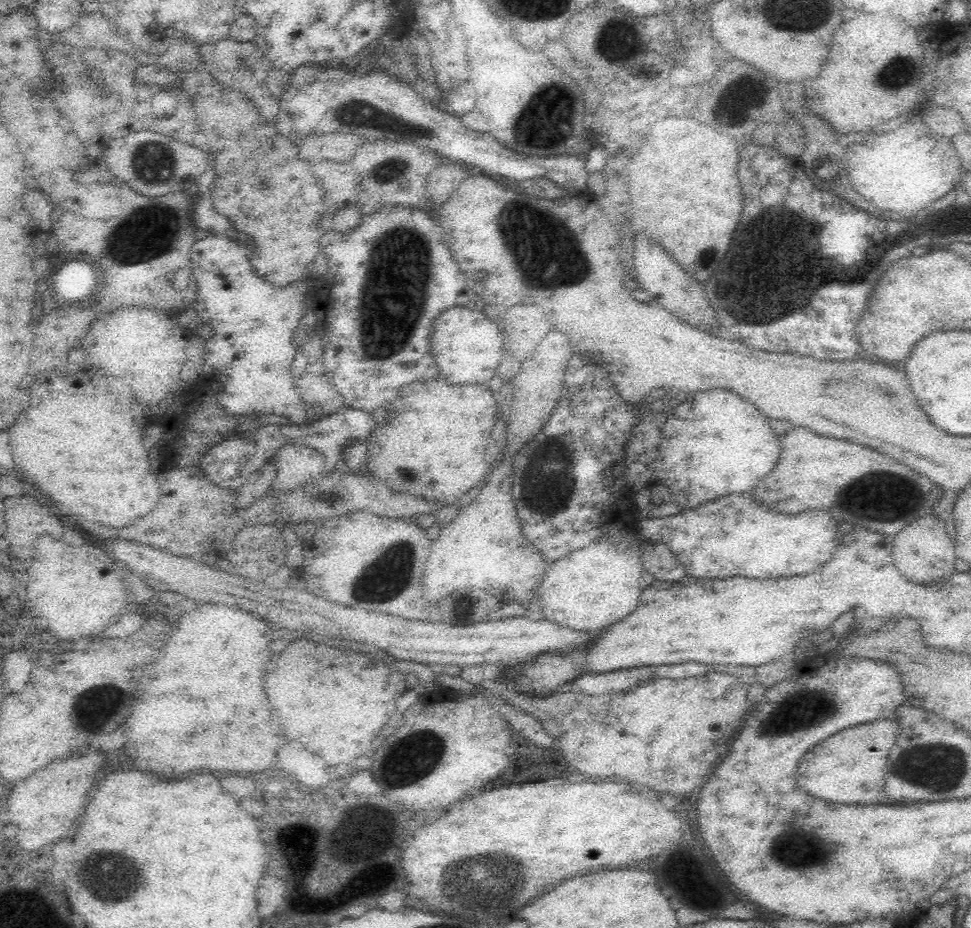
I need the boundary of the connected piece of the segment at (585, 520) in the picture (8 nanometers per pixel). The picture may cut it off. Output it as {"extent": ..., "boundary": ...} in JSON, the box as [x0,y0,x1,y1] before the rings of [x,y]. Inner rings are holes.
{"extent":[512,353,657,562],"boundary":[[[580,353],[575,354],[576,356],[570,359],[565,370],[566,382],[564,382],[564,388],[562,388],[562,398],[574,400],[576,406],[574,406],[574,408],[562,408],[562,406],[560,406],[560,410],[558,410],[558,406],[556,406],[556,410],[552,412],[548,422],[546,422],[544,428],[542,428],[540,432],[542,436],[536,436],[534,442],[526,444],[526,446],[516,454],[514,466],[512,466],[512,494],[514,494],[514,504],[516,504],[516,508],[518,508],[517,515],[523,530],[524,538],[534,545],[546,560],[552,562],[562,558],[562,556],[566,556],[566,554],[572,552],[572,550],[578,550],[578,548],[588,546],[588,544],[592,541],[596,541],[604,534],[618,533],[620,535],[626,535],[626,532],[630,532],[630,530],[636,531],[635,528],[639,515],[651,505],[650,501],[641,499],[638,492],[634,492],[628,485],[624,484],[622,476],[624,476],[624,468],[626,468],[626,457],[624,456],[626,456],[627,442],[631,437],[631,431],[636,423],[642,419],[644,413],[653,410],[657,404],[650,399],[645,398],[644,402],[640,402],[635,409],[630,409],[626,403],[622,402],[622,398],[620,398],[620,394],[618,394],[618,391],[615,389],[615,385],[612,384],[612,381],[609,379],[609,373],[604,369],[601,369],[600,365],[594,361],[590,361],[589,358],[584,355],[581,355]],[[568,434],[574,438],[574,444],[576,444],[576,446],[584,446],[584,448],[566,448],[566,444],[562,444],[562,442],[564,442],[564,438],[566,438]],[[528,456],[534,456],[534,462],[528,462]]]}

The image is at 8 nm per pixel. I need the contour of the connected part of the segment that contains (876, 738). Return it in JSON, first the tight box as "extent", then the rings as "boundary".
{"extent":[798,720,898,804],"boundary":[[[876,720],[862,726],[850,726],[820,742],[798,766],[798,784],[804,792],[834,804],[874,804],[880,798],[886,780],[888,754],[896,742],[898,724],[894,720]]]}

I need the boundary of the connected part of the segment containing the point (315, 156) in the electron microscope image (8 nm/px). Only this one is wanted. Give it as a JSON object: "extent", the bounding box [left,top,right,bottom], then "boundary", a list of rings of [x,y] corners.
{"extent":[296,133,367,164],"boundary":[[[314,133],[303,136],[296,158],[309,163],[326,161],[328,164],[344,164],[356,159],[356,145],[367,140],[354,133]]]}

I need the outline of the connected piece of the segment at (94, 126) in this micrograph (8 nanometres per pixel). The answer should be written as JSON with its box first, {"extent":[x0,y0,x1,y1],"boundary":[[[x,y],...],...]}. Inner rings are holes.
{"extent":[44,50,200,145],"boundary":[[[78,50],[72,56],[66,56],[64,52],[60,54],[64,58],[52,58],[52,52],[44,54],[46,62],[52,66],[50,70],[54,70],[52,80],[50,84],[46,82],[46,86],[50,88],[50,98],[54,106],[72,122],[82,142],[100,144],[138,131],[157,132],[190,145],[200,141],[195,111],[184,92],[180,88],[135,81],[136,68],[140,64],[132,56],[126,56],[120,50]],[[94,62],[98,64],[96,68],[100,68],[104,74],[104,88],[96,88],[84,80],[84,66],[92,66]]]}

